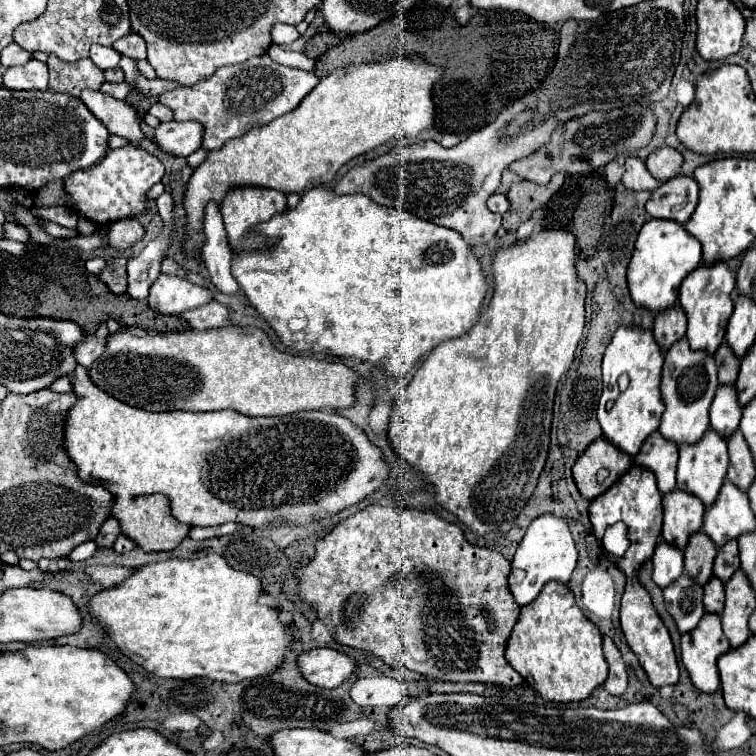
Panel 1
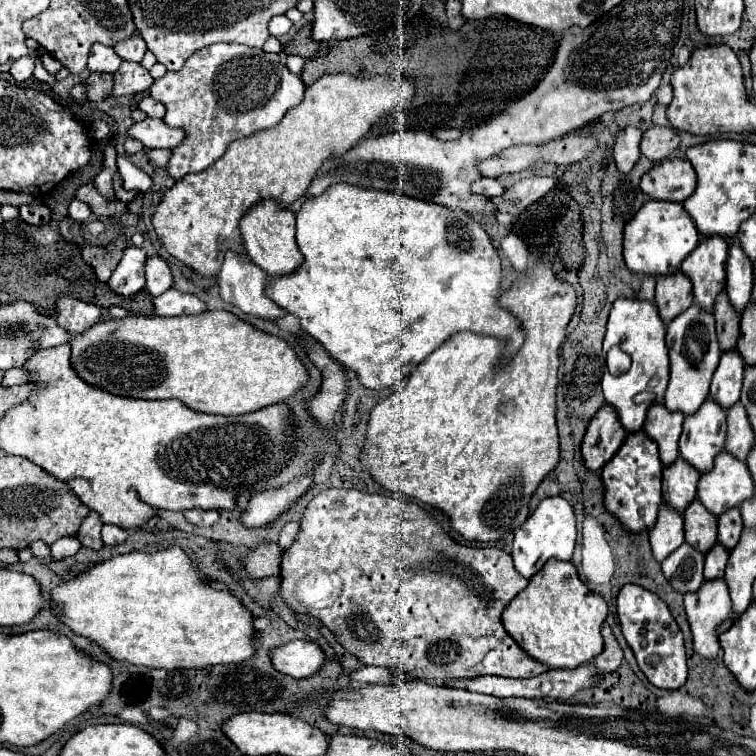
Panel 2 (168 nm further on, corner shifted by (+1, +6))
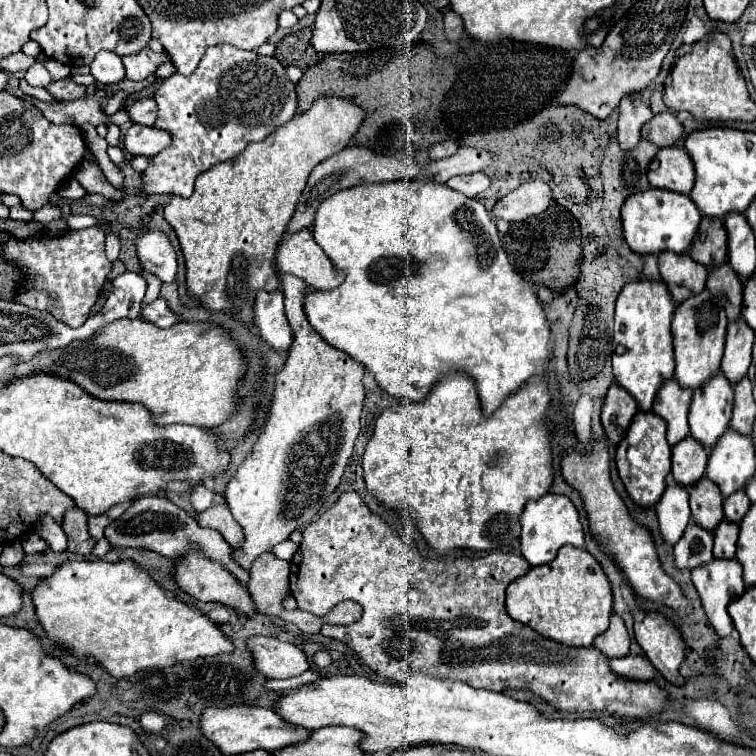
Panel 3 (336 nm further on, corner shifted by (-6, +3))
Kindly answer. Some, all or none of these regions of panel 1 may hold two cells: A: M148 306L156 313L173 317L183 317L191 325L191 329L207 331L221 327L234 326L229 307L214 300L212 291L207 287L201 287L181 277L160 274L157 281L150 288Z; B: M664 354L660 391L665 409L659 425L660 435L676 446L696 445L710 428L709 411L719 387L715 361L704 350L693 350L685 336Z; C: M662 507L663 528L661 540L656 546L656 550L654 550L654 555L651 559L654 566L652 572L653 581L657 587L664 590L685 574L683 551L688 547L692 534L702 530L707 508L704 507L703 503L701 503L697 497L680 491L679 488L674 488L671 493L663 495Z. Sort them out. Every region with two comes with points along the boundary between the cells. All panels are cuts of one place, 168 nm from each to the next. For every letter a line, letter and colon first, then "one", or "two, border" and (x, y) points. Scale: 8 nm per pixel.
A: two, border (214, 300), (204, 306), (186, 311), (181, 316)
B: one
C: two, border (661, 540), (663, 539), (682, 551)

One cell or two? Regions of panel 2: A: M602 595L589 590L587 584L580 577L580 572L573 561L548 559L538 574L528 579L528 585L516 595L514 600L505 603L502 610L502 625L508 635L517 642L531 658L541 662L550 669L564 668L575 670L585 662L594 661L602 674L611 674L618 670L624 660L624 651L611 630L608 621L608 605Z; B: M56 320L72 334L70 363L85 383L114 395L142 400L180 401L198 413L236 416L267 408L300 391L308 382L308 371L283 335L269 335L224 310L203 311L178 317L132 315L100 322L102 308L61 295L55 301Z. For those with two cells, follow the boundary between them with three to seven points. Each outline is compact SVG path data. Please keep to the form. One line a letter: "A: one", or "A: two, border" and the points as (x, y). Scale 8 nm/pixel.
A: two, border (607, 621), (600, 628), (603, 644), (602, 649), (594, 657), (594, 660)
B: two, border (99, 322), (97, 321), (83, 332), (72, 336)

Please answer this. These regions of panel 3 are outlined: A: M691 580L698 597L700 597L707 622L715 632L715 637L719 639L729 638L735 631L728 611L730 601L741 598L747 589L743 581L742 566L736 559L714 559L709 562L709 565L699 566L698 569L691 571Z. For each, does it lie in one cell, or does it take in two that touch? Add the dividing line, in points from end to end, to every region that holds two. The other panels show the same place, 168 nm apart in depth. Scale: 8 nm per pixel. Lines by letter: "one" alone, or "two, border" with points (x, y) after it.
A: one

